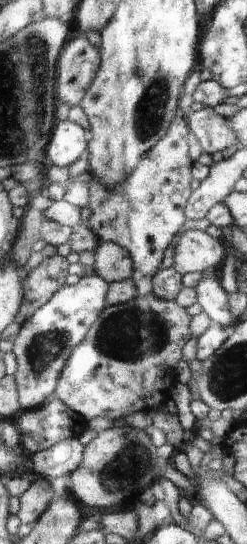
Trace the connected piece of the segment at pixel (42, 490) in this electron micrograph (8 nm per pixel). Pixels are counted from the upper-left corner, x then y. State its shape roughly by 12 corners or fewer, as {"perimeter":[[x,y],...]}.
{"perimeter":[[39,479],[21,497],[22,523],[34,525],[54,500],[54,488]]}

